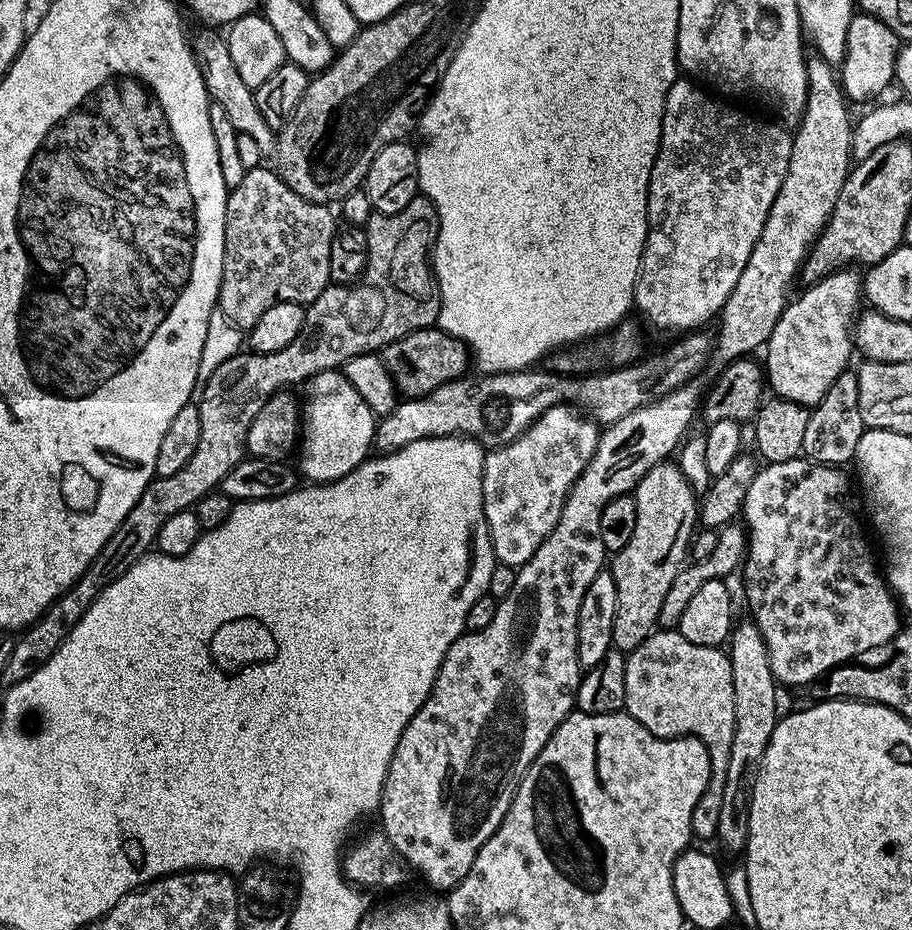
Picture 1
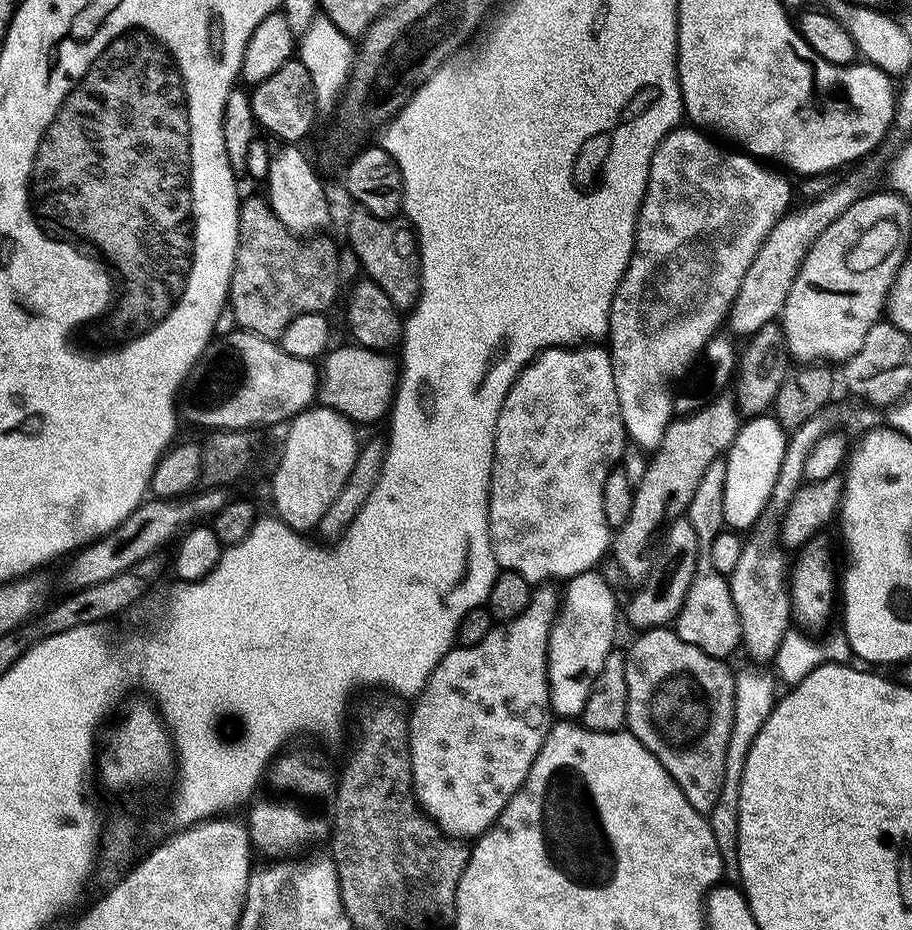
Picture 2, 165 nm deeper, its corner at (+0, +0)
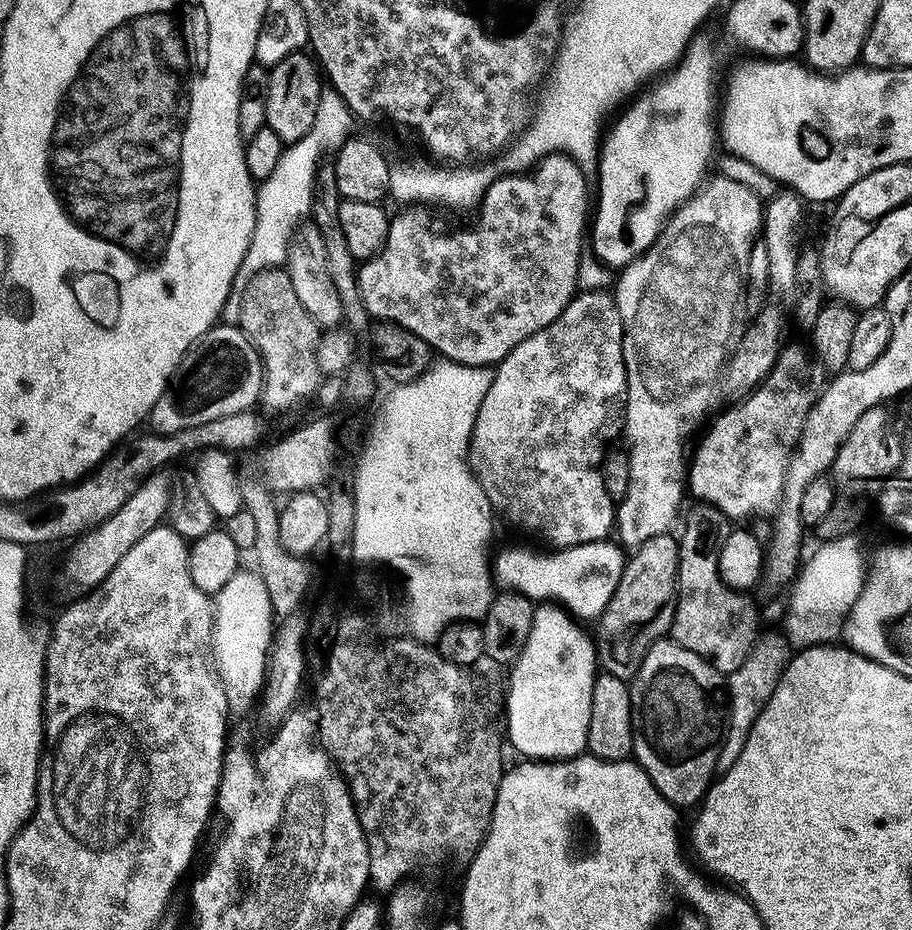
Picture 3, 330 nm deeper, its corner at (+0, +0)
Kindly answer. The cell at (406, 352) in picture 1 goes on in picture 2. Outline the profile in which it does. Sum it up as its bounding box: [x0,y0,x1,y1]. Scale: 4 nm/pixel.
[318,342,398,425]

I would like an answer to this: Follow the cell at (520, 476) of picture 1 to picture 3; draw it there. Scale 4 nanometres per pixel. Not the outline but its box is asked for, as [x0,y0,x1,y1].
[472,290,628,550]

